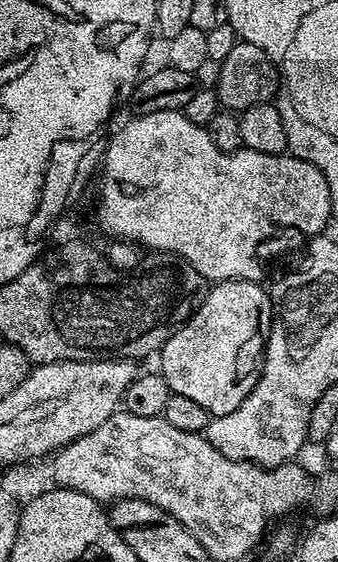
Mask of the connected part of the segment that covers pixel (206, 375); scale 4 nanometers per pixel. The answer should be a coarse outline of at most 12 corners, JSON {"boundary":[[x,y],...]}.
{"boundary":[[217,282],[164,344],[172,394],[208,416],[259,379],[271,295]]}

